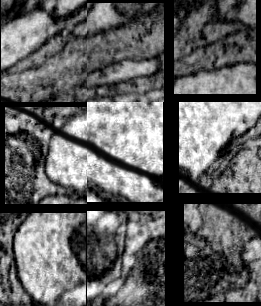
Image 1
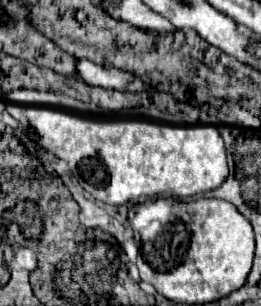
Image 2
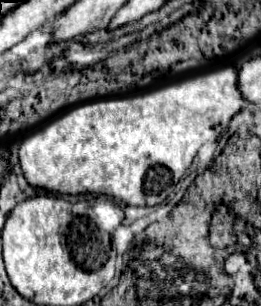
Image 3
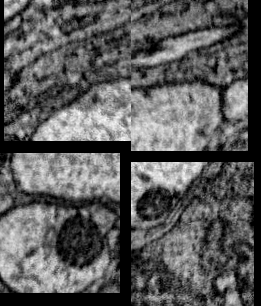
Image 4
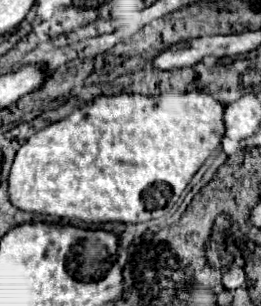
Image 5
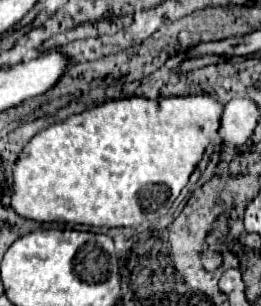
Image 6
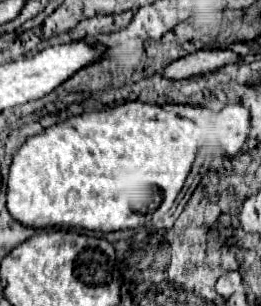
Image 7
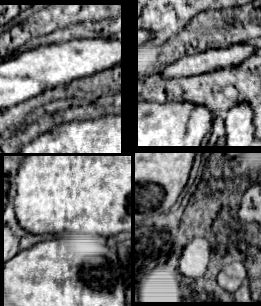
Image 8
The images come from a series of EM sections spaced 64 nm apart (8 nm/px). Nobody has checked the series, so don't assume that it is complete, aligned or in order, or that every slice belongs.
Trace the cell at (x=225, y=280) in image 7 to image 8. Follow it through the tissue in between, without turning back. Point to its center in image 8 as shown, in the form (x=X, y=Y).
(x=231, y=279)

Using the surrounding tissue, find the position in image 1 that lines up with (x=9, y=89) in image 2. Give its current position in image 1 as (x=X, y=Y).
(x=239, y=72)

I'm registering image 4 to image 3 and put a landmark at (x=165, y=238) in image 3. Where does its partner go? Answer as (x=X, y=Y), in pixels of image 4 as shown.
(x=165, y=258)

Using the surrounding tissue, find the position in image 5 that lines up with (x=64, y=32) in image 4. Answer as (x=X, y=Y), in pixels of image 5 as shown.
(x=61, y=46)

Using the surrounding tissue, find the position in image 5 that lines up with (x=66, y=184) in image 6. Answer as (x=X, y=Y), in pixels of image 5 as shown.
(x=62, y=183)

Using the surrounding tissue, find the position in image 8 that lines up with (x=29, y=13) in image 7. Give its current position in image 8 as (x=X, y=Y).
(x=14, y=13)

